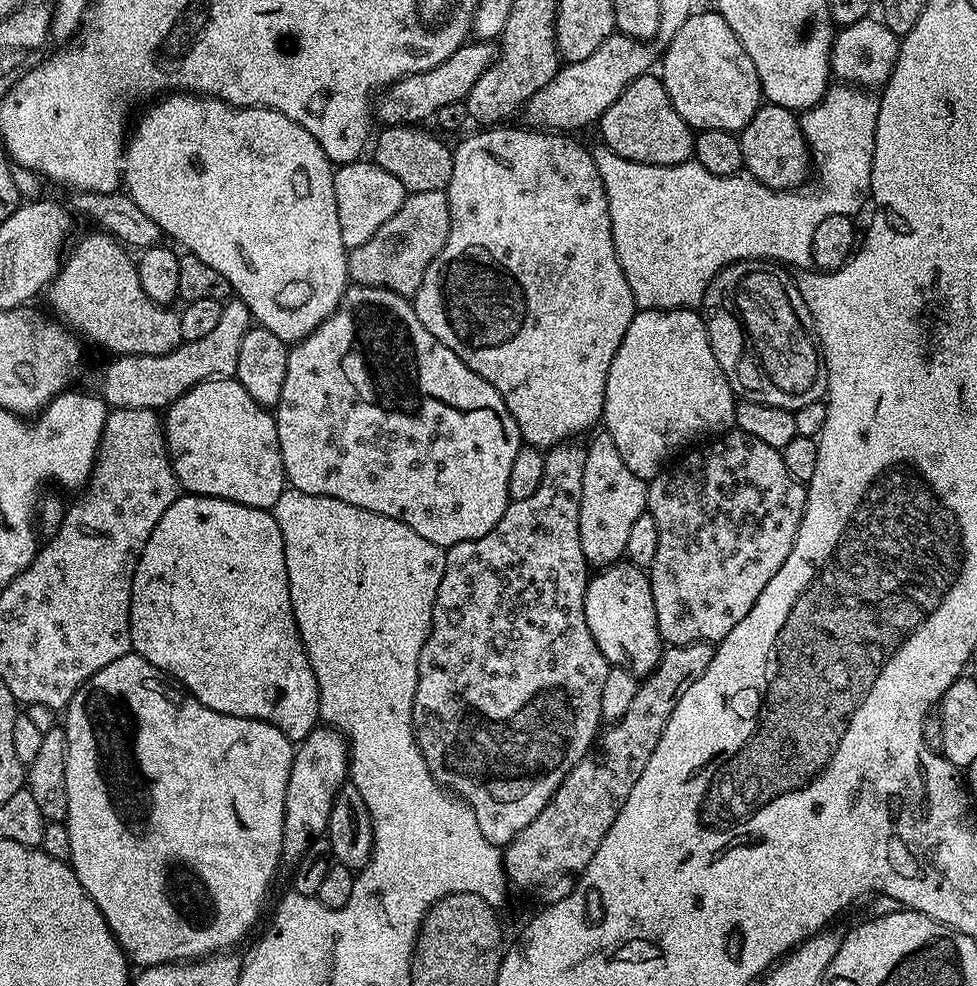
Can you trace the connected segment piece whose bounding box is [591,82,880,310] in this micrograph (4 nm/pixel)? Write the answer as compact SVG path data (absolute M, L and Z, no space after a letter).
M836 82L829 87L828 91L824 94L824 99L820 100L810 109L807 109L799 117L800 129L804 132L804 136L807 138L810 145L810 156L813 161L820 160L820 173L816 176L816 184L813 182L808 182L803 185L799 190L777 190L775 188L768 188L765 184L759 184L756 179L747 174L737 174L735 176L715 176L710 174L701 164L695 162L689 162L687 164L675 164L674 166L658 166L657 164L639 164L633 160L628 160L625 156L619 156L613 148L607 146L599 146L600 148L593 147L591 149L592 157L594 162L598 166L598 174L602 178L604 183L604 189L606 190L606 198L608 199L608 209L610 210L610 222L612 223L612 241L614 242L614 250L618 254L618 262L622 266L622 274L626 274L626 282L630 282L630 294L634 294L634 302L636 303L637 309L643 310L645 308L691 308L695 309L696 304L705 303L706 297L708 295L708 287L713 278L720 273L723 268L728 267L730 264L739 264L742 260L758 260L761 262L777 262L776 260L781 260L784 264L793 264L796 270L804 270L812 264L812 243L814 242L814 230L818 230L818 222L822 222L822 218L831 216L833 214L856 214L856 211L863 206L864 203L869 203L870 193L872 190L872 163L874 162L874 146L876 145L876 119L878 118L878 110L880 109L879 99L875 95L867 96L869 94L867 91L861 90L859 87L853 86L851 83Z

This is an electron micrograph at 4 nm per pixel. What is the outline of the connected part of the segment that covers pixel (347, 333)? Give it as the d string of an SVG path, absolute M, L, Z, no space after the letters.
M352 284L345 288L344 297L340 299L340 305L332 311L330 318L323 320L305 340L295 341L289 347L288 361L286 362L286 382L282 382L282 398L276 404L274 415L276 417L280 453L284 463L284 475L291 487L302 490L306 494L338 498L342 502L350 502L350 506L362 506L362 510L370 510L374 514L382 514L386 518L394 518L398 522L410 526L410 530L414 530L414 534L422 534L422 538L426 538L426 542L434 542L442 549L453 548L458 542L482 538L482 534L494 530L494 526L502 518L502 514L509 506L510 469L513 466L514 458L518 455L518 450L522 446L518 422L514 422L510 410L506 410L506 402L502 402L502 394L498 394L498 390L494 390L494 386L490 386L490 382L486 382L486 378L474 374L474 370L470 370L470 366L466 366L466 362L462 362L462 358L458 358L458 354L454 354L454 350L450 350L442 342L438 342L438 338L434 338L434 334L430 334L430 330L426 330L426 326L422 326L422 322L418 322L418 314L413 301L409 297L399 296L398 293L391 292L385 288L371 288L365 284Z

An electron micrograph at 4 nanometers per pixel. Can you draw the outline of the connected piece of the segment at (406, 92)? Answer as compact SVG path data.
M472 40L466 42L462 47L454 52L444 63L440 63L430 70L416 72L414 75L404 76L403 79L397 80L384 93L384 98L376 106L377 117L384 120L388 126L398 126L401 124L418 124L426 118L431 119L436 112L444 105L461 103L467 99L469 90L473 88L474 82L484 73L493 63L498 54L497 47L491 41Z

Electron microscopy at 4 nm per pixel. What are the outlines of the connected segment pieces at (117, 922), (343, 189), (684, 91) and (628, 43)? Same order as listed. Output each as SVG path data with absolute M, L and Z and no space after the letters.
M131 650L92 675L76 691L74 698L70 698L62 716L66 734L66 823L70 834L70 863L86 894L90 894L98 910L102 910L102 918L106 918L129 961L143 969L164 963L196 961L213 953L235 949L235 944L255 926L268 887L276 876L276 867L282 864L283 806L294 753L293 741L288 740L282 730L261 720L238 718L210 710L210 706L194 698L183 687L170 682L159 668Z
M361 158L341 164L332 173L334 178L334 198L338 206L338 222L342 226L342 242L351 250L362 246L404 204L406 189L394 174L390 174L371 159Z
M693 11L688 21L674 34L674 38L663 49L664 73L662 79L664 89L678 114L693 130L726 130L727 132L741 133L744 127L754 118L754 114L762 106L760 79L756 73L754 62L750 62L750 54L738 42L734 30L722 18L719 12Z
M619 30L613 31L612 35L606 38L606 42L602 42L602 46L598 46L598 50L590 54L590 58L573 64L565 63L551 82L530 97L526 105L529 120L527 123L536 130L559 130L564 134L571 133L573 131L571 128L584 128L587 124L595 125L604 111L619 98L622 90L626 90L630 82L634 82L651 69L648 67L652 64L652 48L648 44L651 43Z

